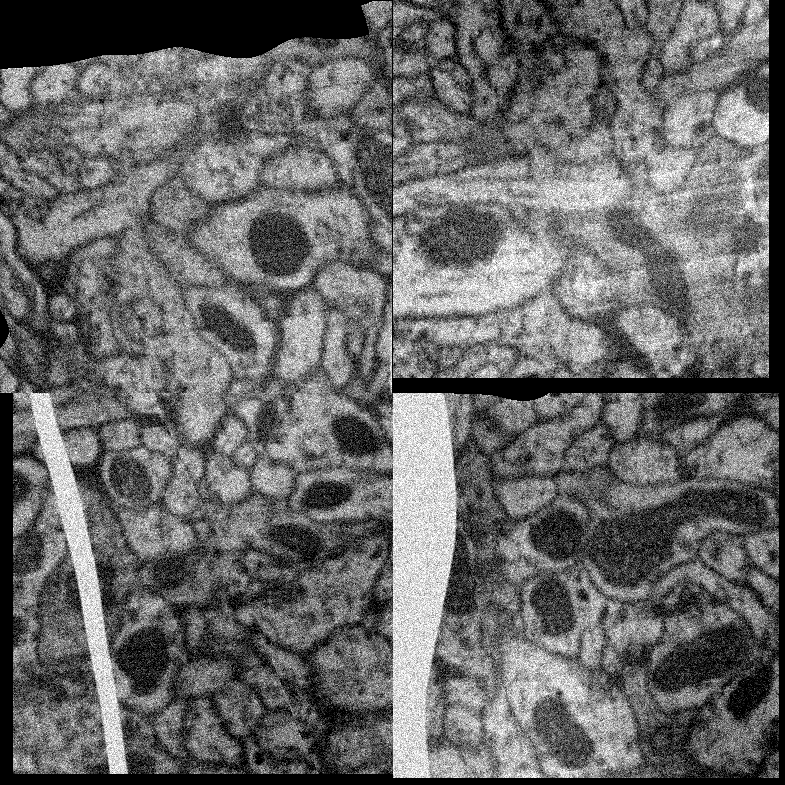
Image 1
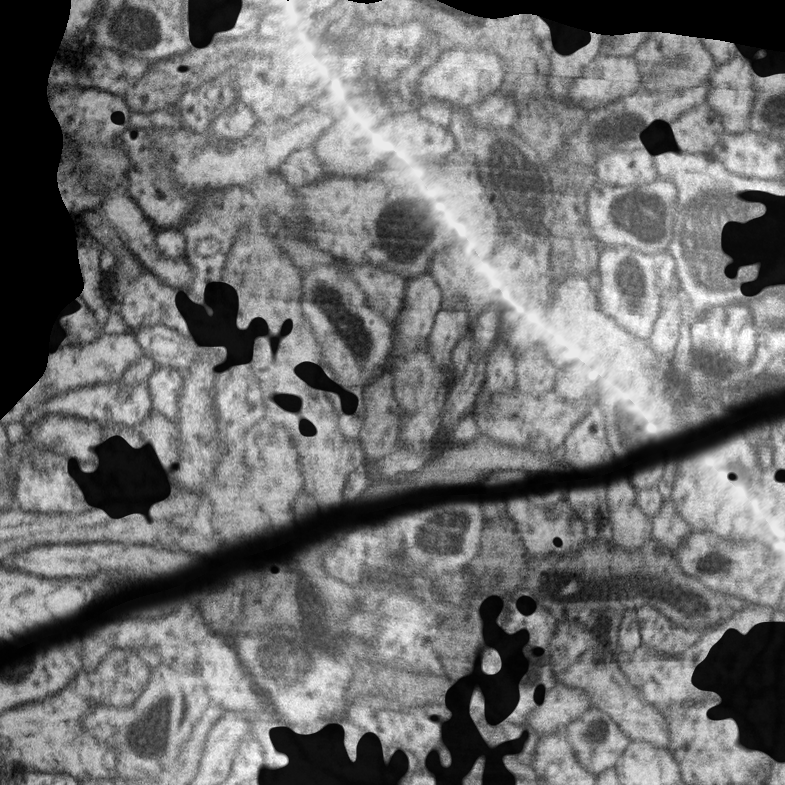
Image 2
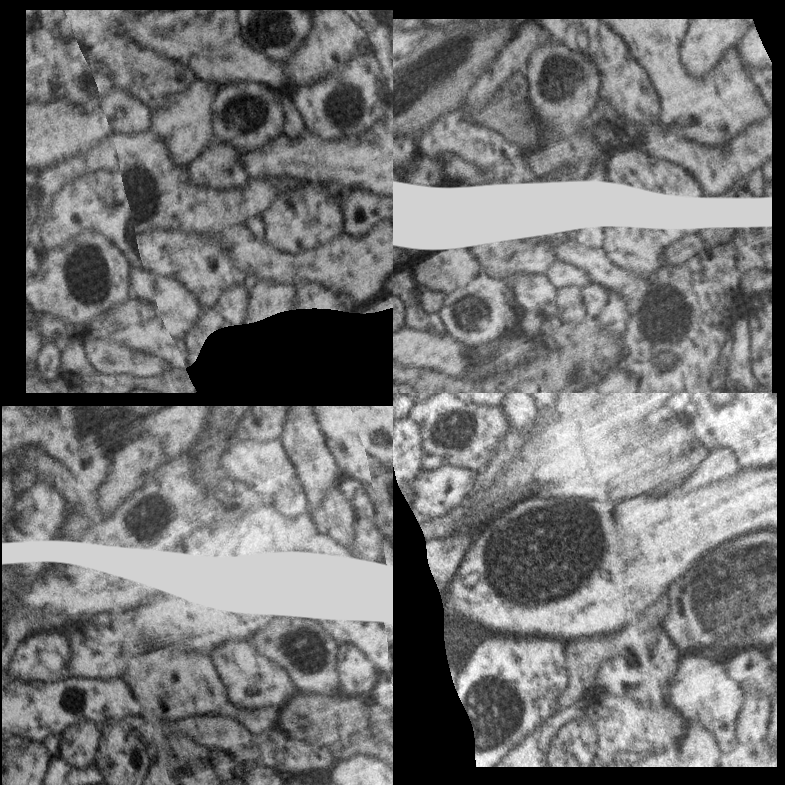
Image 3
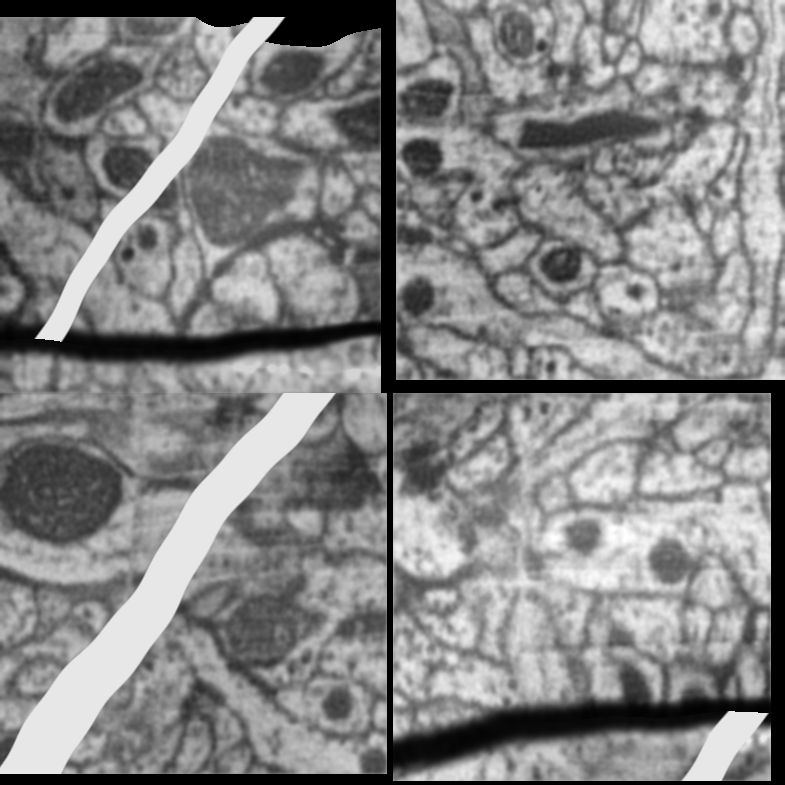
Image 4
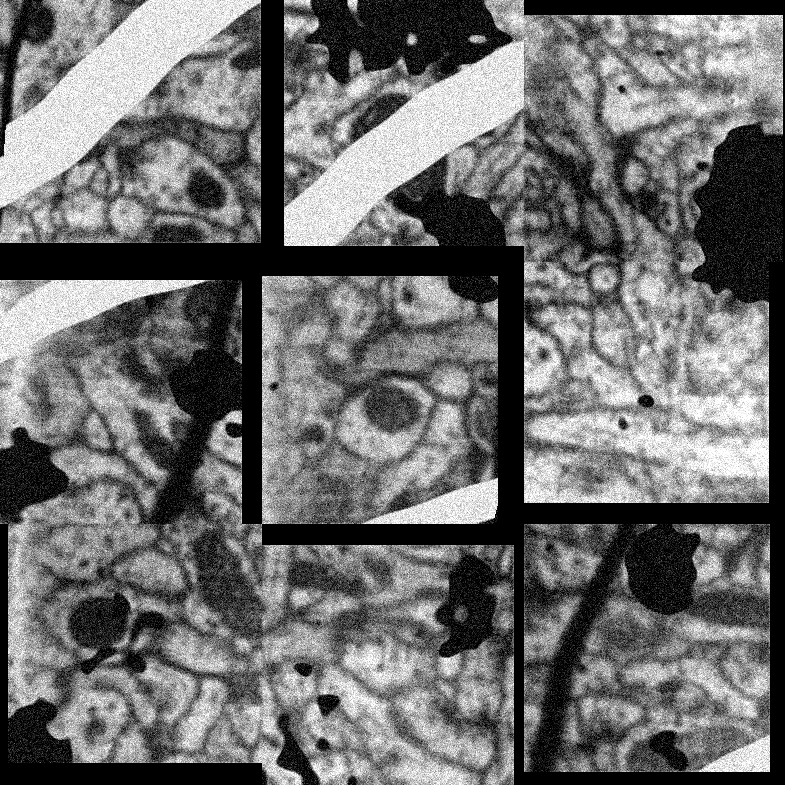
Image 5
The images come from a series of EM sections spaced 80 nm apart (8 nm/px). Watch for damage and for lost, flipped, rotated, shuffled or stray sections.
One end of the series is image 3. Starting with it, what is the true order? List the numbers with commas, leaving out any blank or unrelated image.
3, 4, 2, 1, 5

